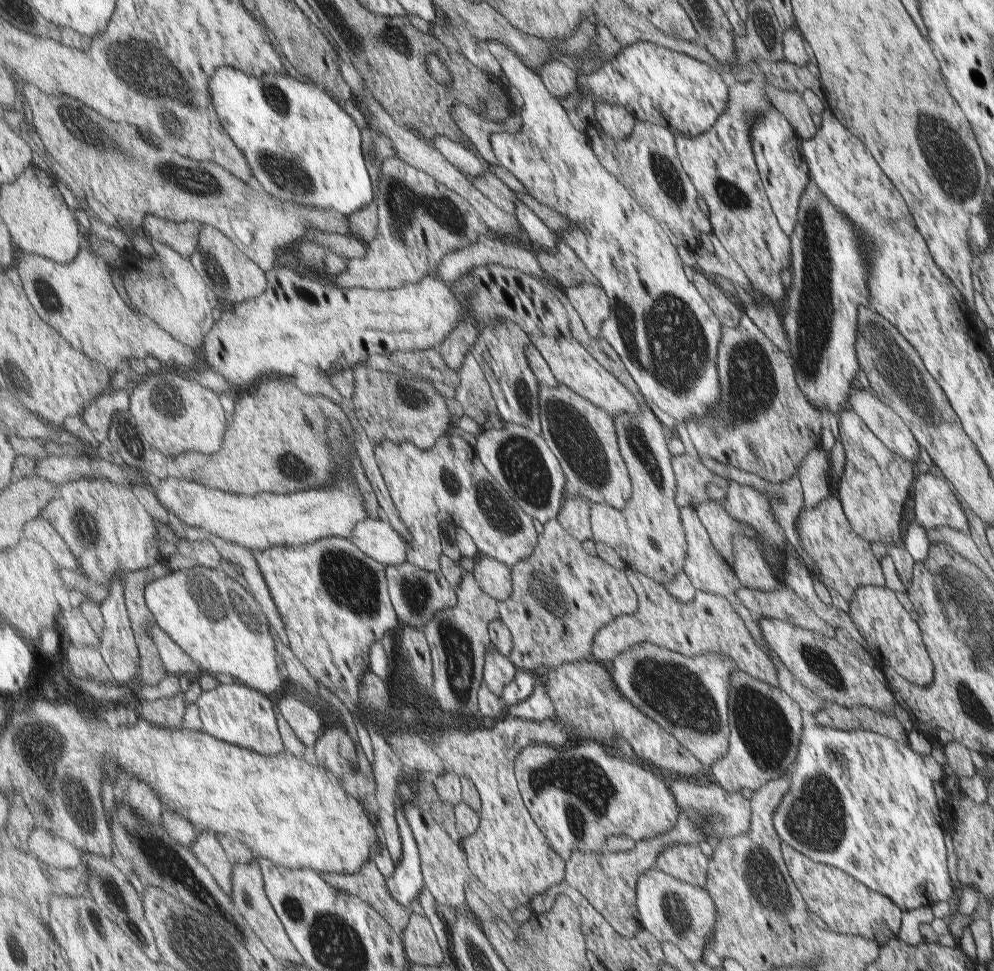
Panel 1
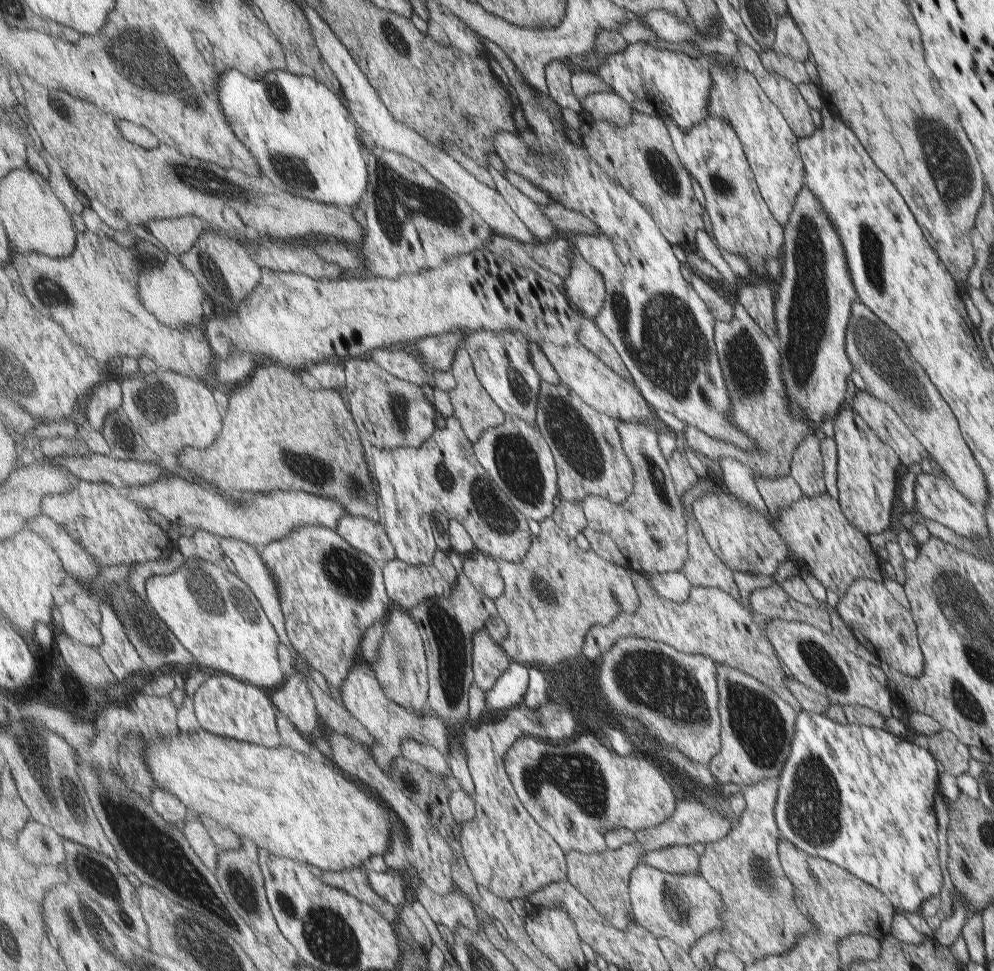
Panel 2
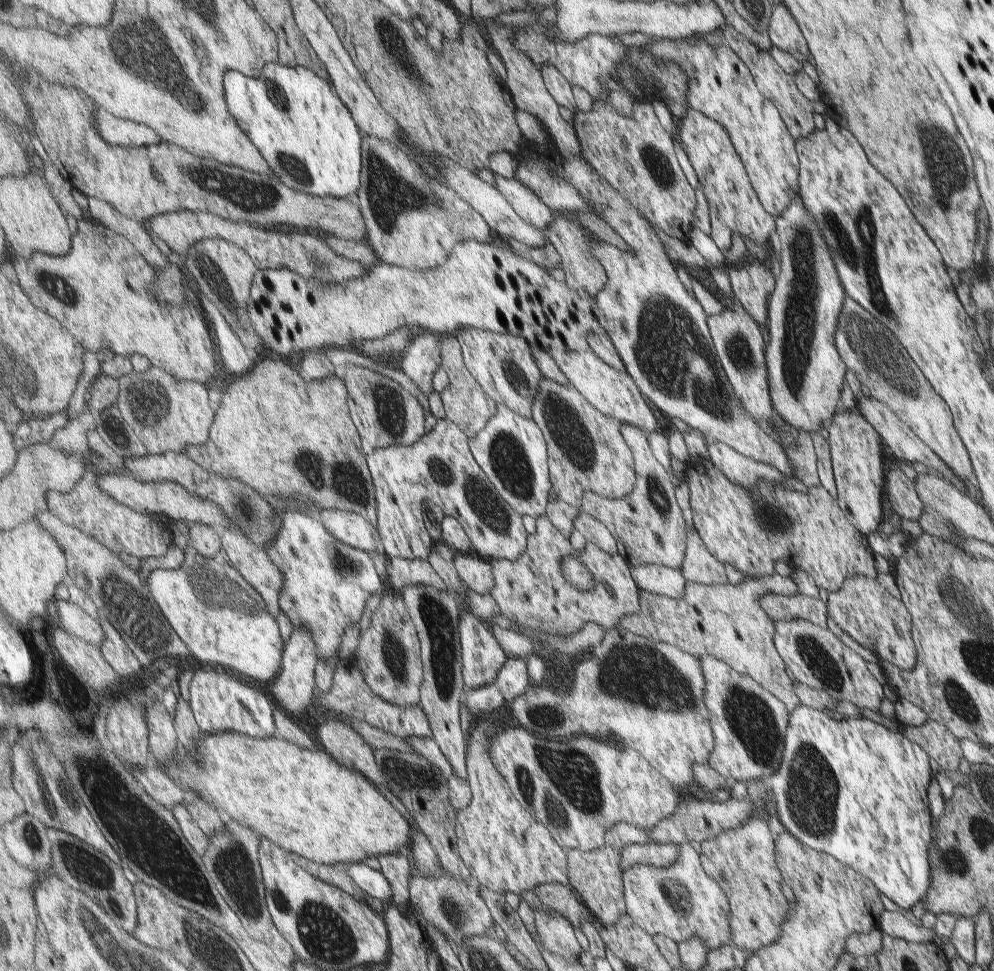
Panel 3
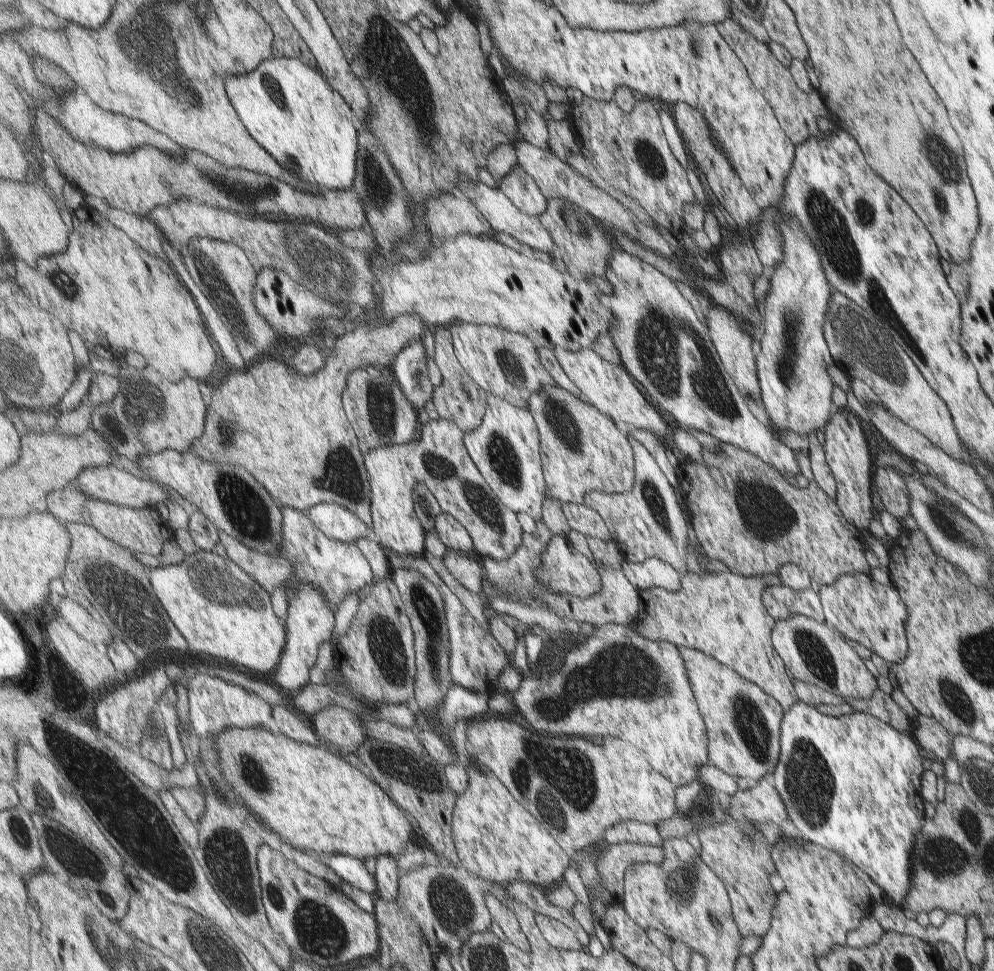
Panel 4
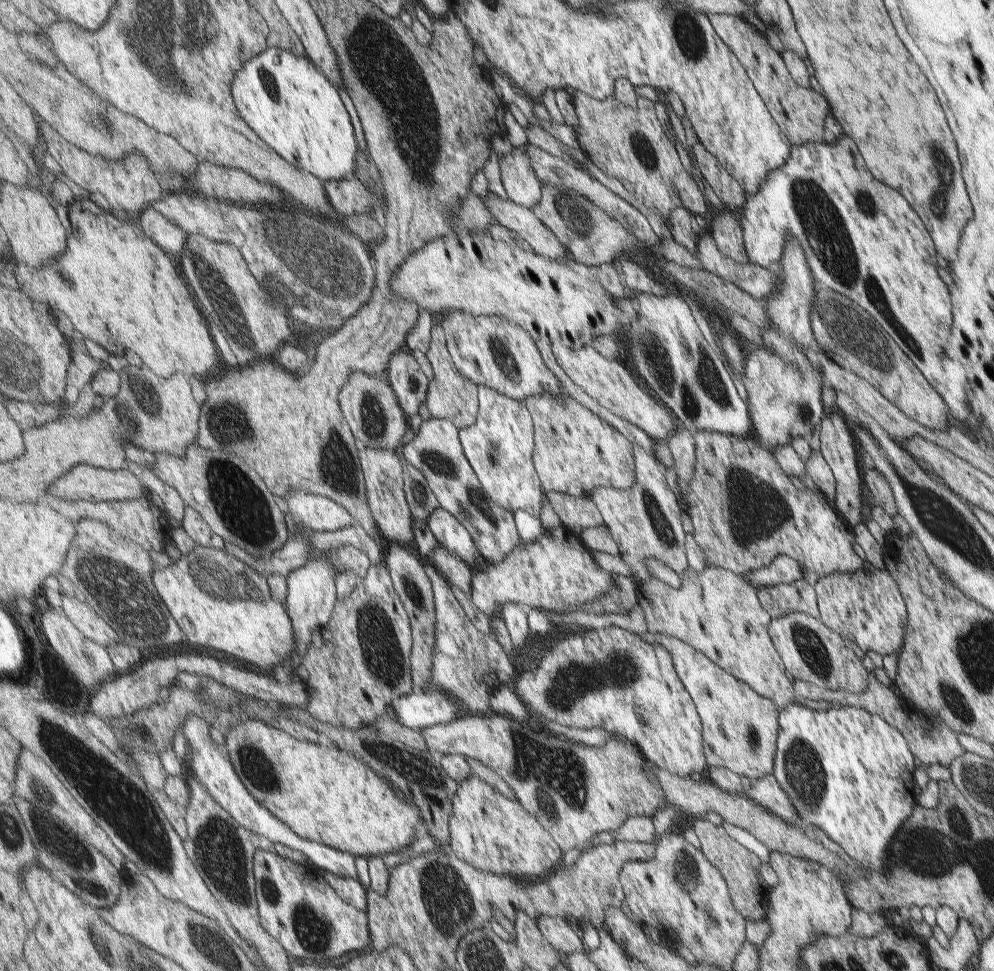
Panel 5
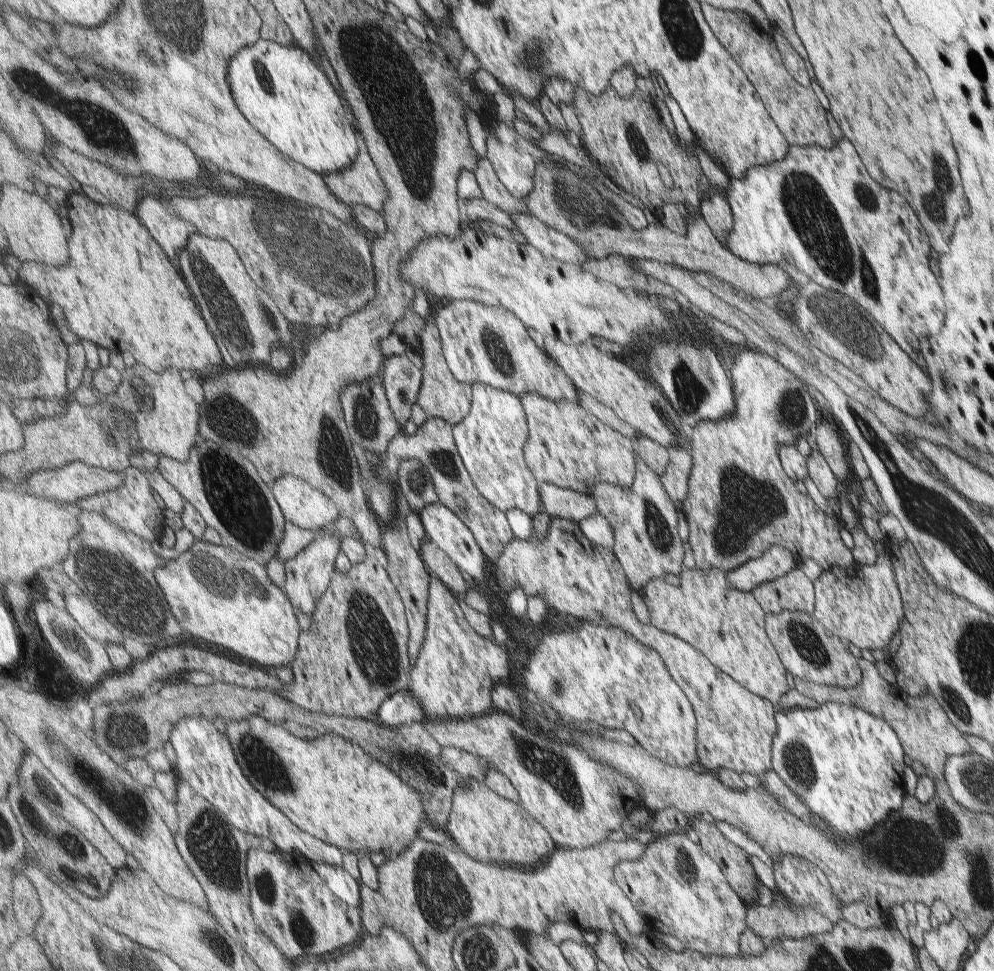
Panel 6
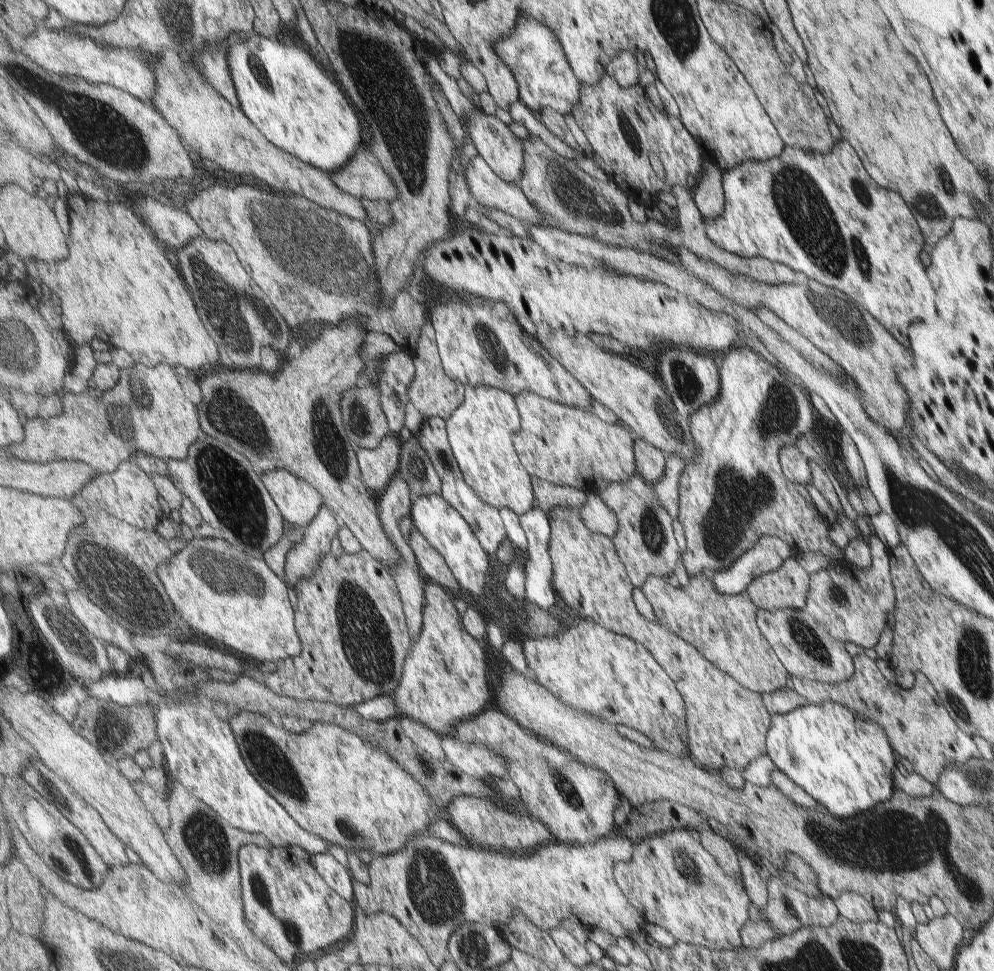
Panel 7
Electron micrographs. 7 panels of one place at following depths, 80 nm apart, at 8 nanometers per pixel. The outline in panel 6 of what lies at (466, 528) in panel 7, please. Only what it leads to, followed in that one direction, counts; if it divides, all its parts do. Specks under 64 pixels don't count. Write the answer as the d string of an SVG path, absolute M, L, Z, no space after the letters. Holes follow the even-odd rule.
M437 502L437 504L427 504L427 508L423 506L423 510L418 513L418 517L422 523L426 538L433 542L433 544L437 544L437 546L455 562L457 568L463 572L463 575L472 576L472 579L475 580L479 586L485 588L487 584L487 578L485 578L487 556L485 556L484 551L481 550L480 544L477 543L472 528L461 520L451 508L448 508L441 502Z

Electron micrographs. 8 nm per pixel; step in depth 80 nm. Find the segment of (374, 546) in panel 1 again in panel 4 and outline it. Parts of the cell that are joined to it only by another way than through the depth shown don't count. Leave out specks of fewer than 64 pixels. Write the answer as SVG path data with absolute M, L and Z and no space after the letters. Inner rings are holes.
M320 503L310 507L308 514L326 535L337 541L353 543L357 542L357 538L361 540L373 536L368 522L340 504Z

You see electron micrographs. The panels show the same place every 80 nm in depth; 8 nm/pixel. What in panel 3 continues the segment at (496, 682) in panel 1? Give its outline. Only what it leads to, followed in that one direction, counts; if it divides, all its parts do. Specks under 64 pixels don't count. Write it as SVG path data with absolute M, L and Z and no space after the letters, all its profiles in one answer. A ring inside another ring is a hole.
M463 612L459 618L461 650L463 656L463 682L468 689L487 687L498 678L499 672L506 667L508 655L493 636L489 624L482 622L473 612Z

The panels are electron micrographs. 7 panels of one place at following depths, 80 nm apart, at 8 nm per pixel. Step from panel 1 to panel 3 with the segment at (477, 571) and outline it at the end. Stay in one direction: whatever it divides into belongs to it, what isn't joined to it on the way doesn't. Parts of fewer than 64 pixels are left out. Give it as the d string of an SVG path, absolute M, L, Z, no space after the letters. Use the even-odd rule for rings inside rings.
M454 553L454 561L457 574L467 589L472 594L491 595L495 588L495 576L493 576L493 568L489 566L490 560L483 560L481 556L470 553Z

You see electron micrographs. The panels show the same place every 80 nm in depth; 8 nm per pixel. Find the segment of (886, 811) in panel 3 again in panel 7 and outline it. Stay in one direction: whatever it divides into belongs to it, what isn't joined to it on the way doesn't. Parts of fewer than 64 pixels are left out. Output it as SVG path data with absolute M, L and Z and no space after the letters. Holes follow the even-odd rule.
M825 702L818 705L797 706L786 714L775 714L772 717L772 727L768 730L765 742L766 754L776 770L785 774L800 790L809 794L816 805L825 808L833 818L851 818L853 814L870 810L881 802L889 801L893 790L891 770L893 750L891 740L885 730L876 724L860 718L855 712L847 710L838 703Z

